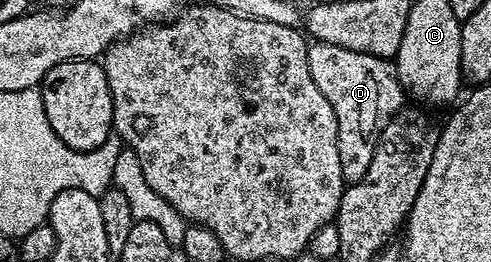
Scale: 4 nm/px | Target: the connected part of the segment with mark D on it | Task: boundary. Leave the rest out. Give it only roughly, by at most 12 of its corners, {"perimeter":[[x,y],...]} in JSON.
{"perimeter":[[332,43],[308,71],[336,111],[343,182],[360,180],[403,108],[389,60]]}

